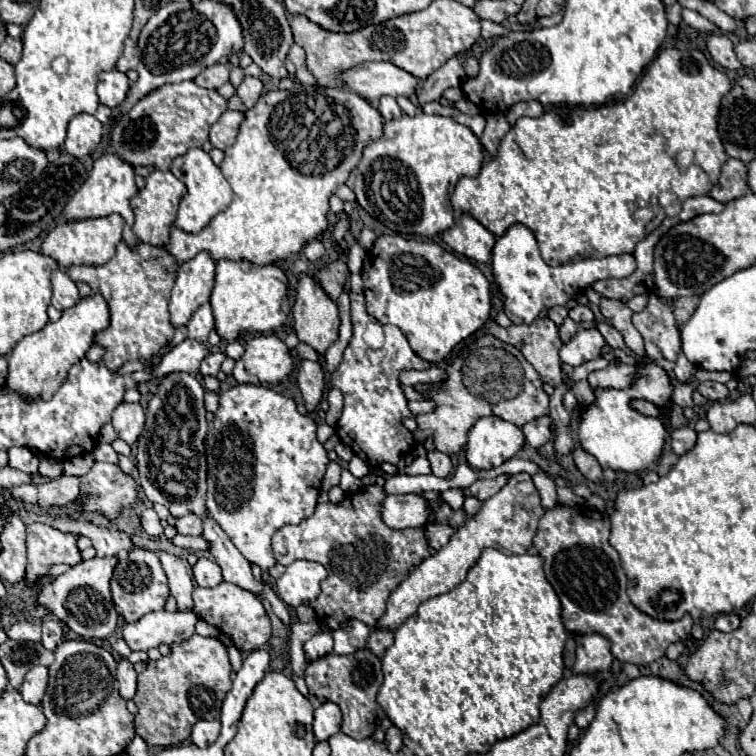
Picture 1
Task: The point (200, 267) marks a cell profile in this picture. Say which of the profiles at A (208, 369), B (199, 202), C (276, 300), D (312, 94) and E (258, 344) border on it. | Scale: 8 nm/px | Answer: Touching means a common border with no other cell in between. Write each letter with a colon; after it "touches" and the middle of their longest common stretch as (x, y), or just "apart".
A: apart
B: apart
C: touches (213, 281)
D: touches (198, 253)
E: apart

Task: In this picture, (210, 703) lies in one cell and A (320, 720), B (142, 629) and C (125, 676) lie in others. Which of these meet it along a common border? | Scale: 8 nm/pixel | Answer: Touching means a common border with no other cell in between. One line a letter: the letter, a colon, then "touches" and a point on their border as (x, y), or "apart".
A: apart
B: touches (183, 641)
C: touches (136, 684)

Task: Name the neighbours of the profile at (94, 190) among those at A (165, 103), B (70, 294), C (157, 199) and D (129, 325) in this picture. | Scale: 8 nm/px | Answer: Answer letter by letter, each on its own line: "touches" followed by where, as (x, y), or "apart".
A: touches (121, 159)
B: apart
C: touches (134, 218)
D: touches (130, 248)

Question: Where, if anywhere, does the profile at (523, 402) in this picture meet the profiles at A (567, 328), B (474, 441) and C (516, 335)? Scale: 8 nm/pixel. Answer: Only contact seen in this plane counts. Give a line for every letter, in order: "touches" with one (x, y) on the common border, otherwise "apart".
A: apart
B: touches (489, 416)
C: touches (514, 347)

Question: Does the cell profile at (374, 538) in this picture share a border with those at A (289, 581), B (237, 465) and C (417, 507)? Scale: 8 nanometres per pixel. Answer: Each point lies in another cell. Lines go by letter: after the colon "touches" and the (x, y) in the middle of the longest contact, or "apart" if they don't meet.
A: touches (321, 565)
B: touches (286, 525)
C: touches (390, 527)

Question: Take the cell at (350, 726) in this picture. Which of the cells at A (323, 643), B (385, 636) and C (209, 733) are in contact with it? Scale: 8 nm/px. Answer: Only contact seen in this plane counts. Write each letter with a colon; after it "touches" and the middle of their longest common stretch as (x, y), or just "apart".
A: touches (319, 658)
B: touches (372, 653)
C: apart

